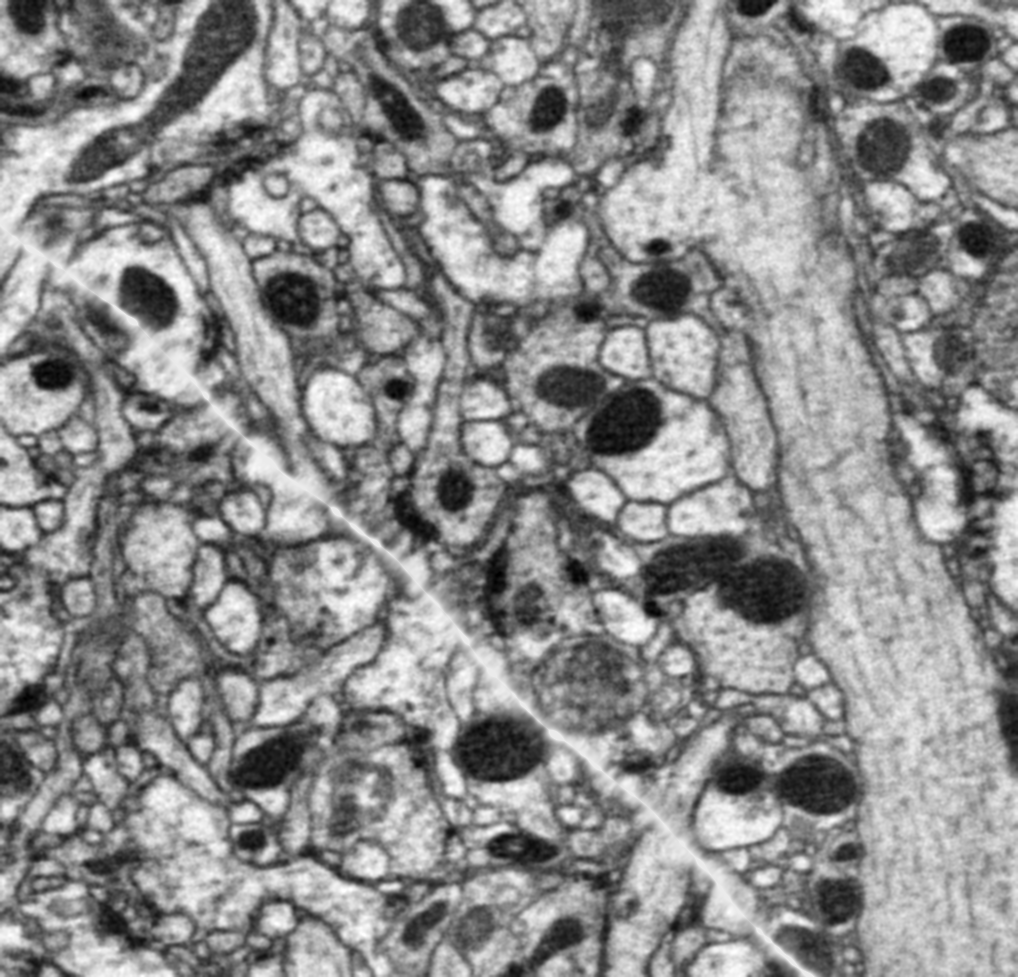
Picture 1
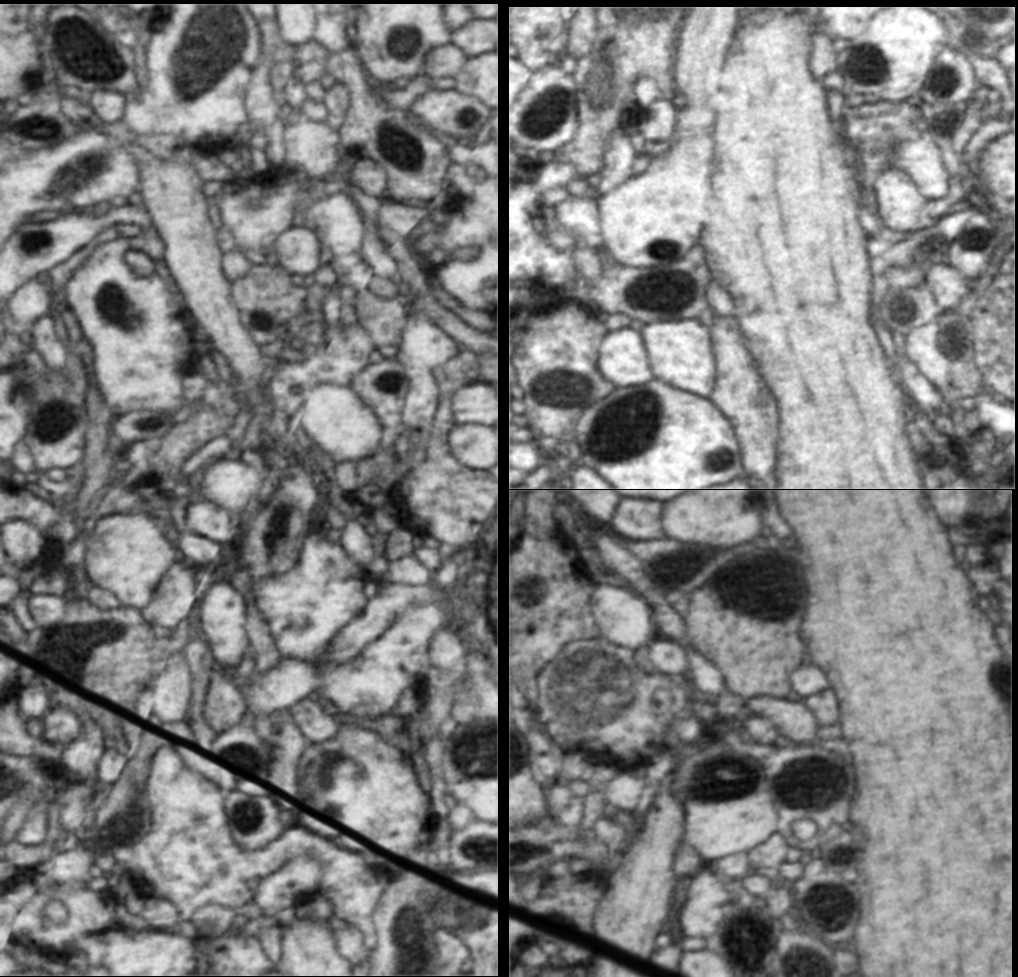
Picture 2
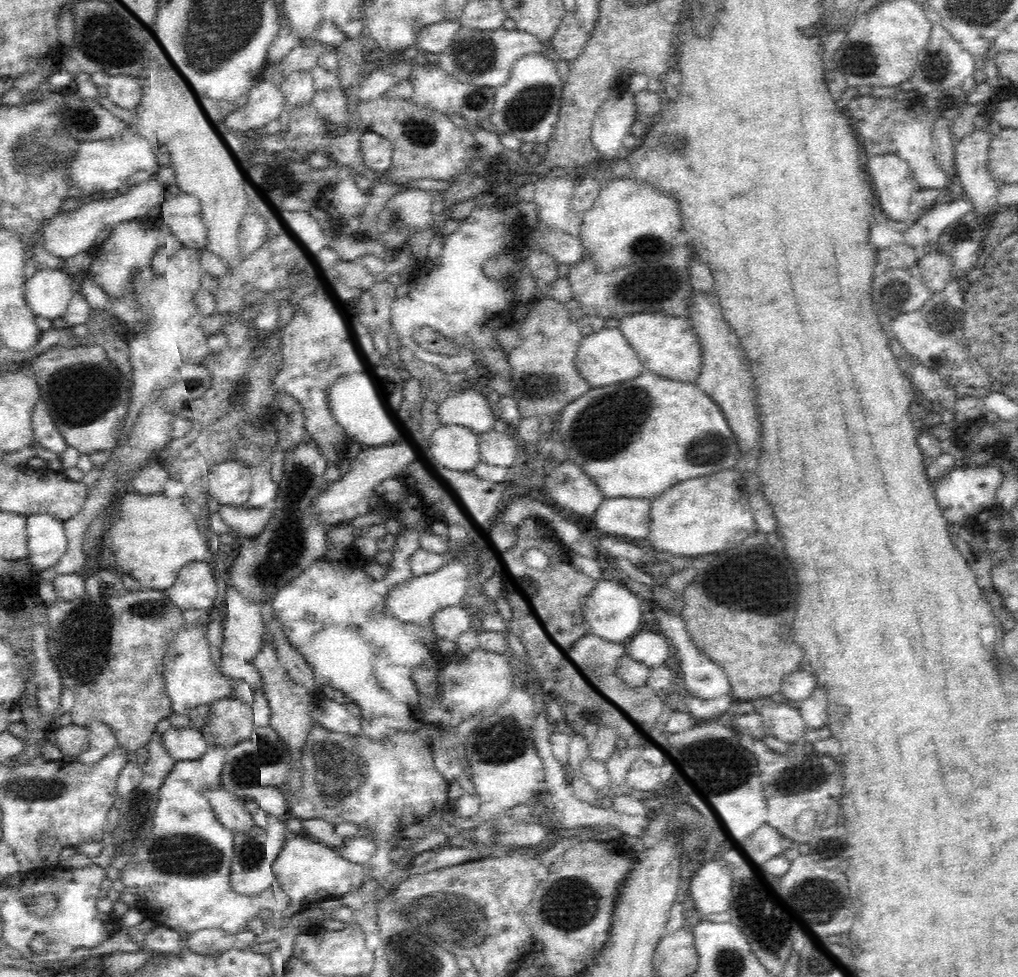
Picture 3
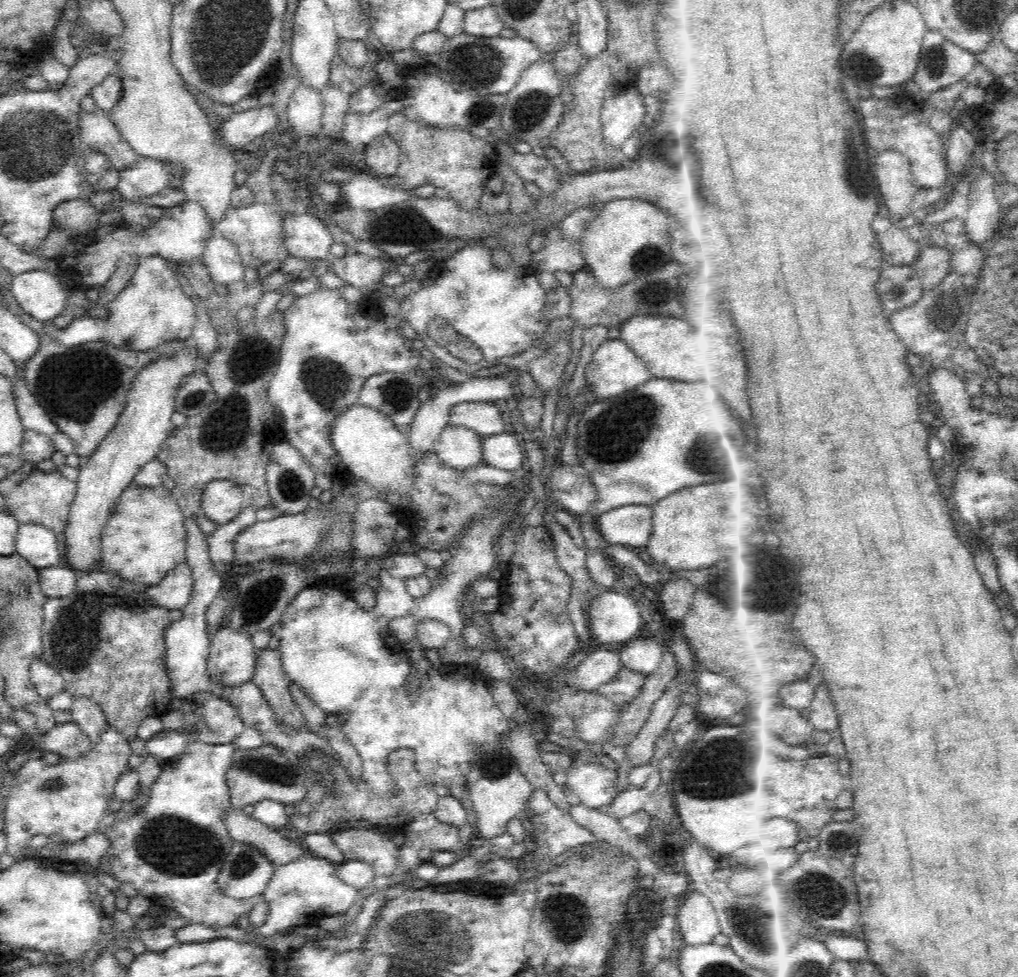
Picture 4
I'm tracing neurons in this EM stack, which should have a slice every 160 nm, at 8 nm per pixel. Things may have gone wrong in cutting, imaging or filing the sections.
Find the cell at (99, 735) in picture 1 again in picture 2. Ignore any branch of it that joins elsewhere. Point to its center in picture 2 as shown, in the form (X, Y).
(61, 726)

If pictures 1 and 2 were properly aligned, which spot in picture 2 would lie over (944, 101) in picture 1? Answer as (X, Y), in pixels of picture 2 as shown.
(952, 102)

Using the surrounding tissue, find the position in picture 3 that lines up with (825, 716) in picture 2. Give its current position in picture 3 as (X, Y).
(820, 715)

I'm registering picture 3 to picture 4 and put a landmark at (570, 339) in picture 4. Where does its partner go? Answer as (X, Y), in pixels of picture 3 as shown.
(558, 332)

